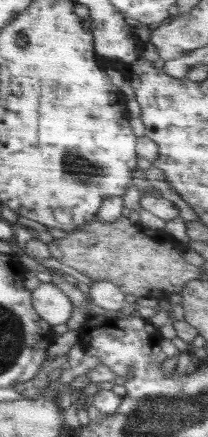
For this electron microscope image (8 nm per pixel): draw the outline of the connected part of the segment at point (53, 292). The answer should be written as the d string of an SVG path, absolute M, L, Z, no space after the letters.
M41 283L31 291L34 311L50 325L66 324L71 316L69 297L56 284Z

